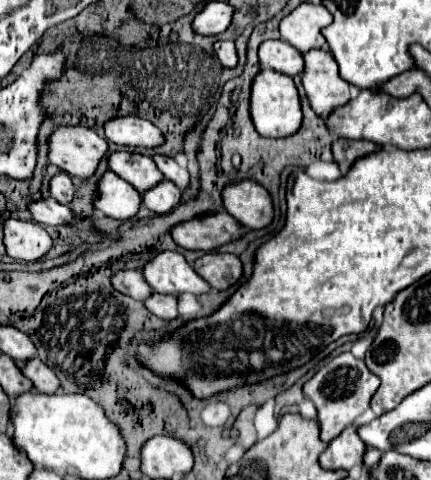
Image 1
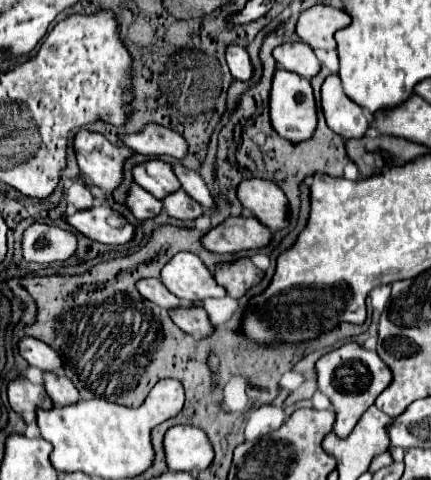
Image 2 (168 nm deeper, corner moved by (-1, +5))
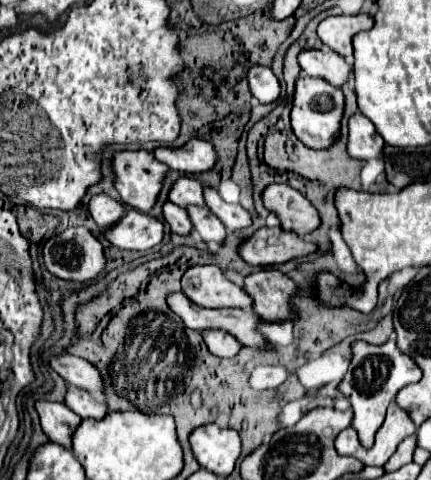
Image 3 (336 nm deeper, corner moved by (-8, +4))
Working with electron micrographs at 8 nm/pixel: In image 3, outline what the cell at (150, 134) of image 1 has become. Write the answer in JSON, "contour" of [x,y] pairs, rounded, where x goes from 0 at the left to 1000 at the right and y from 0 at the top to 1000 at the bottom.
{"contour":[[[445,288],[418,308],[376,304],[376,308],[362,308],[353,321],[362,333],[381,338],[390,350],[427,358],[427,363],[478,358],[501,338],[497,304],[478,292],[464,292],[464,288]]]}

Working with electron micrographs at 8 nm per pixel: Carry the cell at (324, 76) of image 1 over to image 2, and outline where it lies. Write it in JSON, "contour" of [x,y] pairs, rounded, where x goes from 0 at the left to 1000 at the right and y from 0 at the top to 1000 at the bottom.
{"contour":[[[787,156],[754,165],[745,181],[745,219],[763,269],[777,273],[796,294],[847,285],[847,273],[856,269],[852,240],[796,194]]]}

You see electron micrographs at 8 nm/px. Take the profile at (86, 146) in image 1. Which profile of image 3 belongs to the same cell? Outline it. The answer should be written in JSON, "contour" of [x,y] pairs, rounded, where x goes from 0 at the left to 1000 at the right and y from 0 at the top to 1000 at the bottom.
{"contour":[[[274,313],[265,317],[260,329],[260,358],[265,358],[265,392],[283,408],[283,421],[316,433],[320,442],[343,442],[362,421],[376,371],[390,358],[390,350],[339,313]]]}

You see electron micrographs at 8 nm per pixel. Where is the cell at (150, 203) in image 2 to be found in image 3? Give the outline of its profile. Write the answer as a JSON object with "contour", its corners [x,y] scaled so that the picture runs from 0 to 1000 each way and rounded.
{"contour":[[[381,421],[376,429],[376,450],[381,458],[394,467],[399,483],[413,483],[413,488],[436,488],[445,479],[445,463],[432,446],[427,433],[399,425],[399,421]]]}

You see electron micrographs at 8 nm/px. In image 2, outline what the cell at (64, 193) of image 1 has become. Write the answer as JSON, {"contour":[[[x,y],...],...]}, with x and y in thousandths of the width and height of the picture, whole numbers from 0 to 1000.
{"contour":[[[174,377],[155,394],[155,419],[165,427],[174,427],[183,440],[197,440],[197,435],[216,431],[216,406],[211,406],[211,398],[193,381],[183,381],[183,377]]]}

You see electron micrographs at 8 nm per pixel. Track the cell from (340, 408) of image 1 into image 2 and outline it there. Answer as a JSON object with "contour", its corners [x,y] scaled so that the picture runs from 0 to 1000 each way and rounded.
{"contour":[[[824,710],[796,715],[787,727],[749,740],[735,752],[735,781],[740,781],[735,802],[745,819],[754,819],[777,848],[782,877],[777,877],[773,898],[787,910],[805,910],[810,898],[819,898],[838,865],[870,840],[884,815],[903,806],[903,798],[912,794],[912,773],[889,756],[875,731],[852,731]]]}

